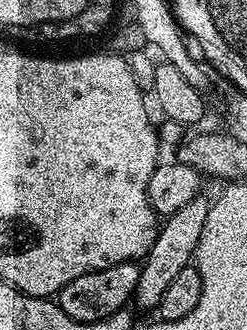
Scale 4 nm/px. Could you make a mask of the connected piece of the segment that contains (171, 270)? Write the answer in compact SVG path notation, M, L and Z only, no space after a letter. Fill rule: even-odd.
M203 194L196 195L194 201L186 201L173 215L167 216L159 224L154 245L150 245L148 254L140 263L140 276L136 286L134 303L140 307L159 308L163 294L171 285L173 278L181 269L186 269L193 262L198 241L202 237L202 225L206 225L206 213L210 206Z

